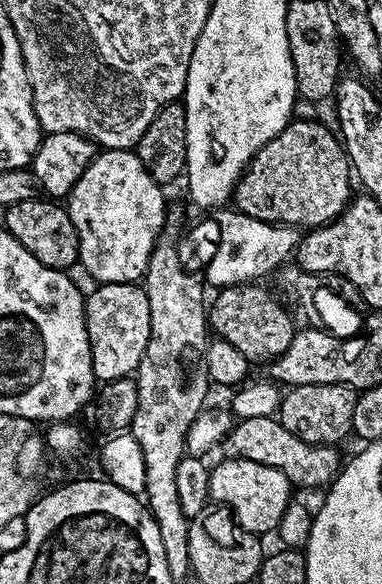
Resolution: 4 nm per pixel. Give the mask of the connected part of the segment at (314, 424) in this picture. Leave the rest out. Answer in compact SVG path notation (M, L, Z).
M308 383L287 388L282 395L282 403L278 406L276 420L296 439L304 439L304 443L313 445L337 446L352 433L352 415L356 411L358 393L348 385L336 383Z

